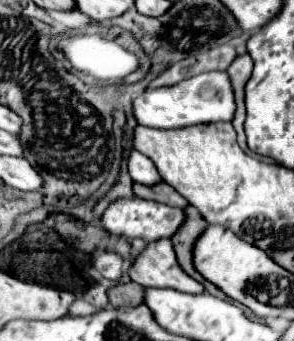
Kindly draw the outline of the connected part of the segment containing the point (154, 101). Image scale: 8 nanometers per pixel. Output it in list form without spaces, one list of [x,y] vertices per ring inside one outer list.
[[[203,72],[189,80],[183,80],[169,88],[153,88],[145,90],[141,96],[133,100],[133,116],[137,124],[149,128],[185,128],[201,122],[231,122],[235,114],[235,100],[227,72]]]

